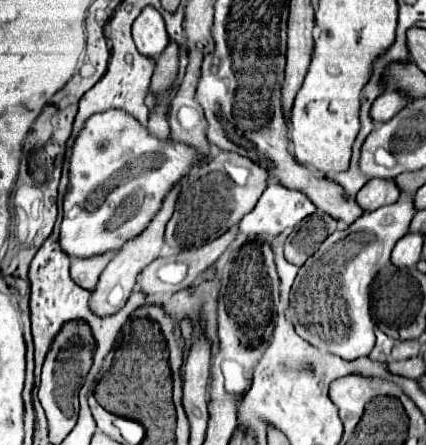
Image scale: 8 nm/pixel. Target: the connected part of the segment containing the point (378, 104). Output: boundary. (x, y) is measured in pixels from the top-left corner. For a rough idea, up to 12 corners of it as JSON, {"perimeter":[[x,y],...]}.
{"perimeter":[[384,92],[372,106],[374,122],[390,120],[410,96]]}

